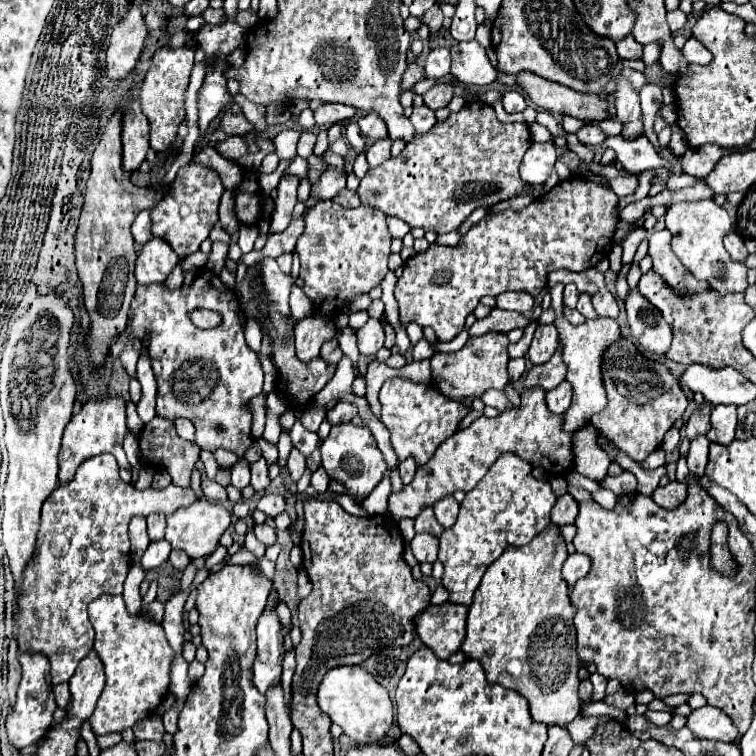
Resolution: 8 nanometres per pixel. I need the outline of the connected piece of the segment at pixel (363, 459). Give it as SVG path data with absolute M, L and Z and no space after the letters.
M351 422L331 428L321 446L321 466L325 468L329 478L343 484L347 494L353 498L367 498L387 472L387 462L383 460L383 454L379 452L369 428L353 426Z

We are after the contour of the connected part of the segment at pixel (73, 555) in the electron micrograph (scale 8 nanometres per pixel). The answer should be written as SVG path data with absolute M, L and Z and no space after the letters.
M99 454L99 456L93 456L93 458L85 460L77 468L77 474L73 476L73 480L59 482L59 486L49 494L49 498L45 500L43 510L41 510L41 526L39 526L39 534L37 534L37 548L35 548L35 554L33 554L31 562L27 564L27 570L25 570L25 576L23 576L23 586L21 586L19 600L17 600L17 628L19 628L17 642L19 642L19 650L23 650L23 652L43 652L49 658L49 662L51 662L51 682L53 684L69 682L69 678L75 672L75 668L81 662L81 658L85 658L87 652L93 648L93 626L91 626L89 616L87 616L87 604L93 602L95 598L99 598L101 594L121 594L123 592L123 582L125 582L125 576L127 576L127 570L129 570L129 536L127 536L127 526L129 526L131 518L133 516L149 516L151 512L159 512L163 516L171 516L177 508L189 506L195 500L197 500L197 496L195 496L195 492L191 488L181 488L181 486L175 486L175 484L169 484L163 490L155 490L155 488L137 490L133 484L127 484L127 482L123 482L119 478L119 466L115 462L115 456L111 456L111 454Z

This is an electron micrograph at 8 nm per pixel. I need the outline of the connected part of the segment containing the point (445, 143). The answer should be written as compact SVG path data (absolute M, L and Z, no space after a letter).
M467 102L459 112L451 112L447 120L437 122L427 134L415 136L397 158L369 168L357 194L363 204L397 216L411 228L419 226L435 234L453 232L479 206L531 192L531 184L519 176L519 164L531 144L527 124L503 124L489 104Z

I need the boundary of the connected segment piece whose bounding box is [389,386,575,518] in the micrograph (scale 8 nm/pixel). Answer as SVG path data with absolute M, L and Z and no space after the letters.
M541 386L523 388L521 406L501 412L495 418L479 416L465 430L455 432L447 442L443 442L433 458L417 468L417 474L411 484L399 494L391 494L389 510L395 518L415 518L423 508L433 506L439 498L451 496L455 490L469 492L473 486L487 474L495 460L507 452L523 458L533 468L545 468L551 474L567 472L575 466L573 454L573 436L575 432L563 430L563 414L555 414L545 406L545 390Z

